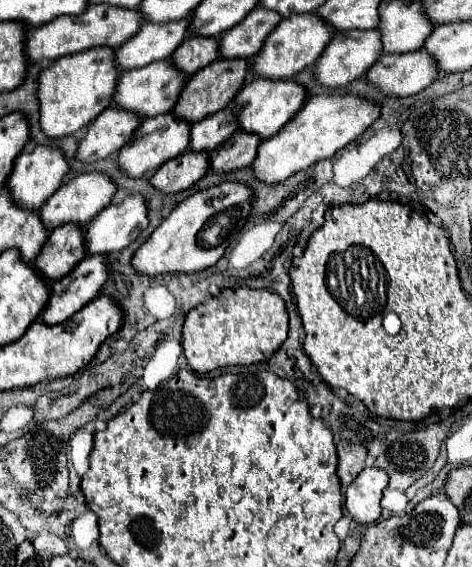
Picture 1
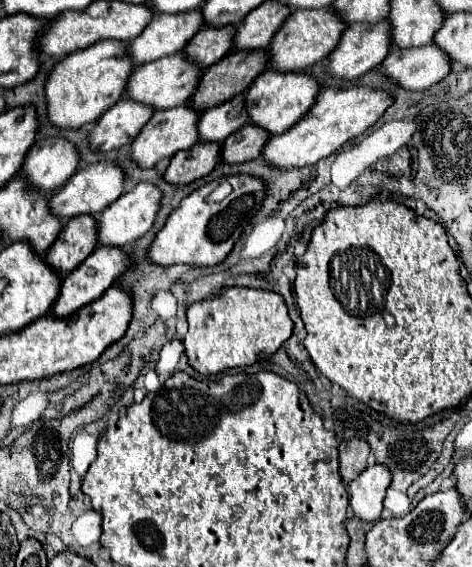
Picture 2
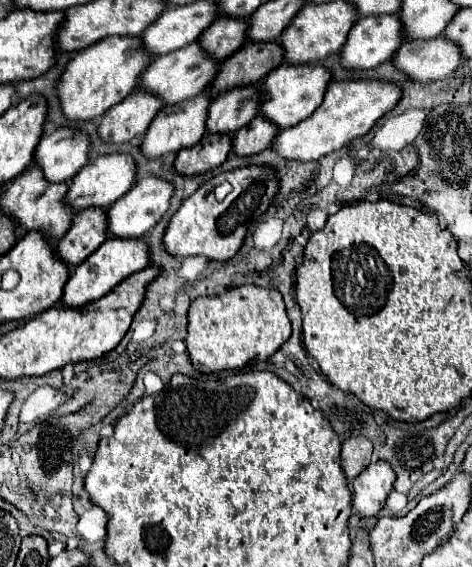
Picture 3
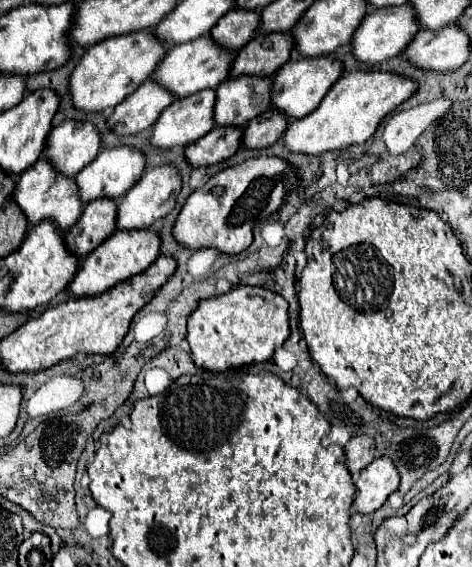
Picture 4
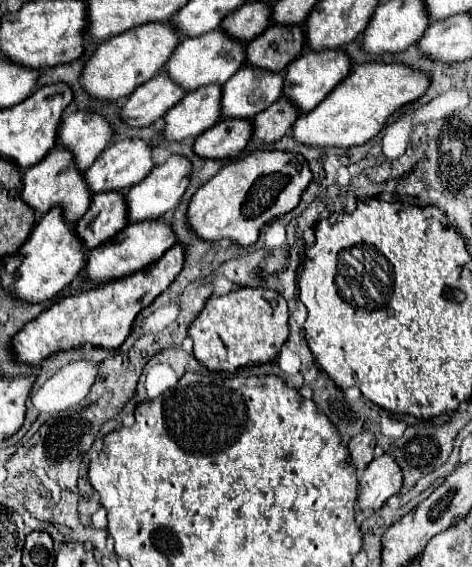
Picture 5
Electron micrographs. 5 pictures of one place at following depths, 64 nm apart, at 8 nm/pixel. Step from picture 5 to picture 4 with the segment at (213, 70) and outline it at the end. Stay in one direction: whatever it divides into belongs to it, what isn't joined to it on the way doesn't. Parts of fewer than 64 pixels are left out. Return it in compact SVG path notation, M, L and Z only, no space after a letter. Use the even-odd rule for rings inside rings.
M200 36L188 44L180 44L168 50L164 58L158 62L150 80L164 86L174 98L188 98L200 90L220 86L226 80L224 74L228 72L228 62L232 62L234 56L236 54L216 46L210 36Z

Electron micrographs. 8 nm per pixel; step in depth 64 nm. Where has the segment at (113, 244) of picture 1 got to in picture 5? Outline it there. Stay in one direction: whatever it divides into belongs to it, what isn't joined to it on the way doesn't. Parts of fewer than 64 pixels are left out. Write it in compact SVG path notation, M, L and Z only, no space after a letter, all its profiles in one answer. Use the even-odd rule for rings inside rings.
M170 156L166 164L162 166L154 166L150 170L150 174L138 182L136 186L132 186L132 190L124 196L126 200L126 218L130 224L134 222L146 222L146 220L156 220L160 216L164 216L166 212L172 212L178 204L180 198L184 194L184 190L188 188L188 180L190 180L190 162L182 156Z

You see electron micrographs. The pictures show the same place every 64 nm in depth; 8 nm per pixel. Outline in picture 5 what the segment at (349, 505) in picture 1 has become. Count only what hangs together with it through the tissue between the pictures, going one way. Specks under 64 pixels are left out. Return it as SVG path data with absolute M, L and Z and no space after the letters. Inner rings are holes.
M388 454L374 458L360 476L358 508L378 510L390 496L398 494L400 488L402 488L402 470L394 462L394 458Z

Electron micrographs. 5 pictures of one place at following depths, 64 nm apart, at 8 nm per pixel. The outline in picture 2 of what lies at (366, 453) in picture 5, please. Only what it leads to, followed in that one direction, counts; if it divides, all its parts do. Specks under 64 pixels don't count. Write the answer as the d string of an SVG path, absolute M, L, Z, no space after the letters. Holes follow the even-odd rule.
M342 440L340 446L340 476L348 484L352 482L368 464L370 446L364 440Z

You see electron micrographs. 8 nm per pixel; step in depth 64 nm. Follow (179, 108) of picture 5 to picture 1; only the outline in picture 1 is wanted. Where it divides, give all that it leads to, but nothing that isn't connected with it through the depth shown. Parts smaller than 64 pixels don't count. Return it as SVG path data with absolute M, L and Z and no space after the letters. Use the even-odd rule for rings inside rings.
M160 114L156 118L144 118L144 122L136 128L130 142L122 146L118 152L118 166L128 178L142 178L150 170L158 170L168 160L182 154L188 146L188 130L190 126L184 126L184 122L172 122L168 114Z

